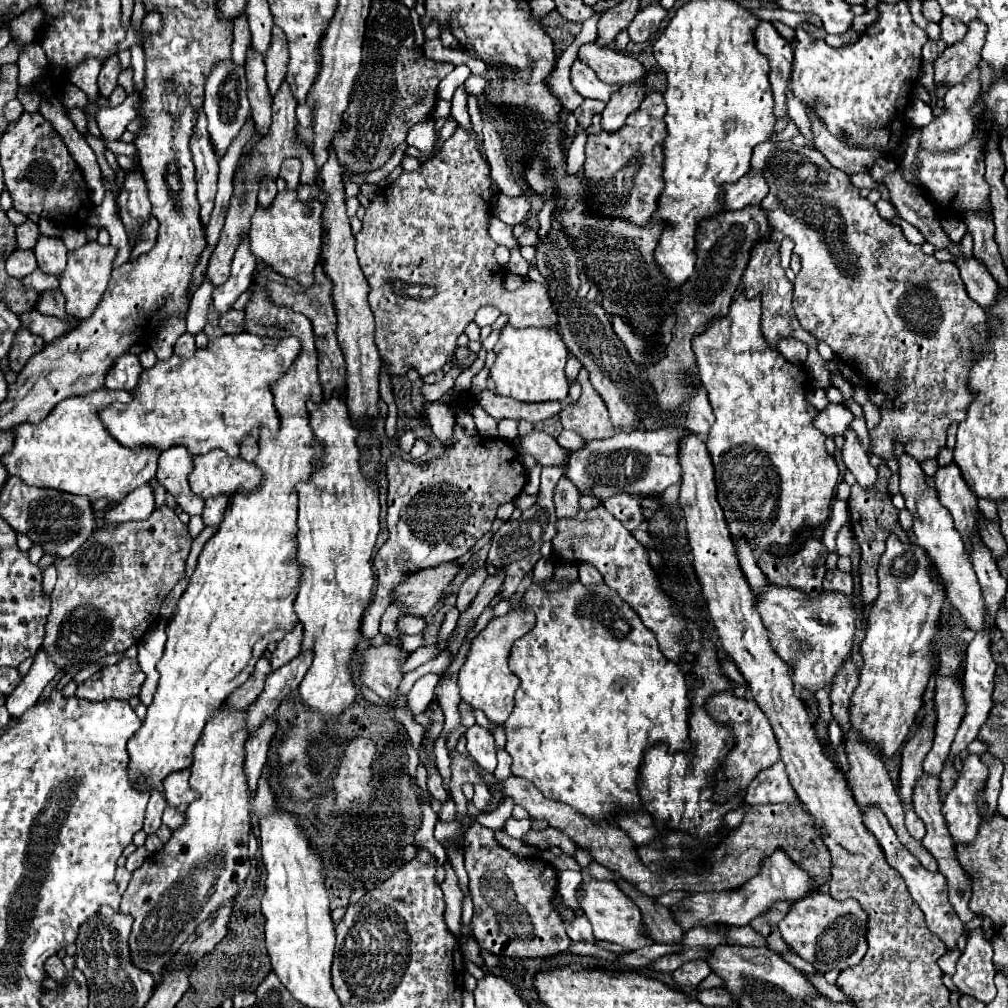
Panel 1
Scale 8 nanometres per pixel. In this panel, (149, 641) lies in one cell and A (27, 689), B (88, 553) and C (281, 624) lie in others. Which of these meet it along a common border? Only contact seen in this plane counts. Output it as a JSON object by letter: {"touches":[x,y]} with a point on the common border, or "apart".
{"A":"apart","B":{"touches":[148,629]},"C":{"touches":[157,662]}}

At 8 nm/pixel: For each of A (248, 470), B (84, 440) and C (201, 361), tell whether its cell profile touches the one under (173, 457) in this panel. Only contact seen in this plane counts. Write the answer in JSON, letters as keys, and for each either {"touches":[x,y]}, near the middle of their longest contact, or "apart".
{"A":{"touches":[189,484]},"B":{"touches":[157,464]},"C":{"touches":[180,444]}}

